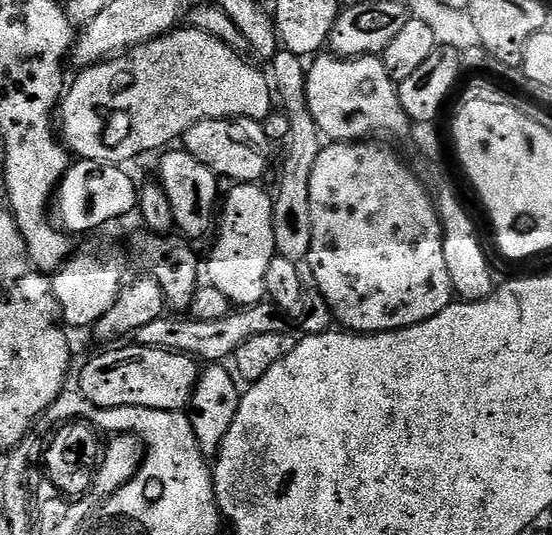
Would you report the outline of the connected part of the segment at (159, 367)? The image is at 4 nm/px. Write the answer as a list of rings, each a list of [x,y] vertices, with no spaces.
[[[134,343],[99,353],[79,373],[78,392],[97,407],[153,407],[186,410],[195,396],[201,365],[184,353],[150,349]]]

